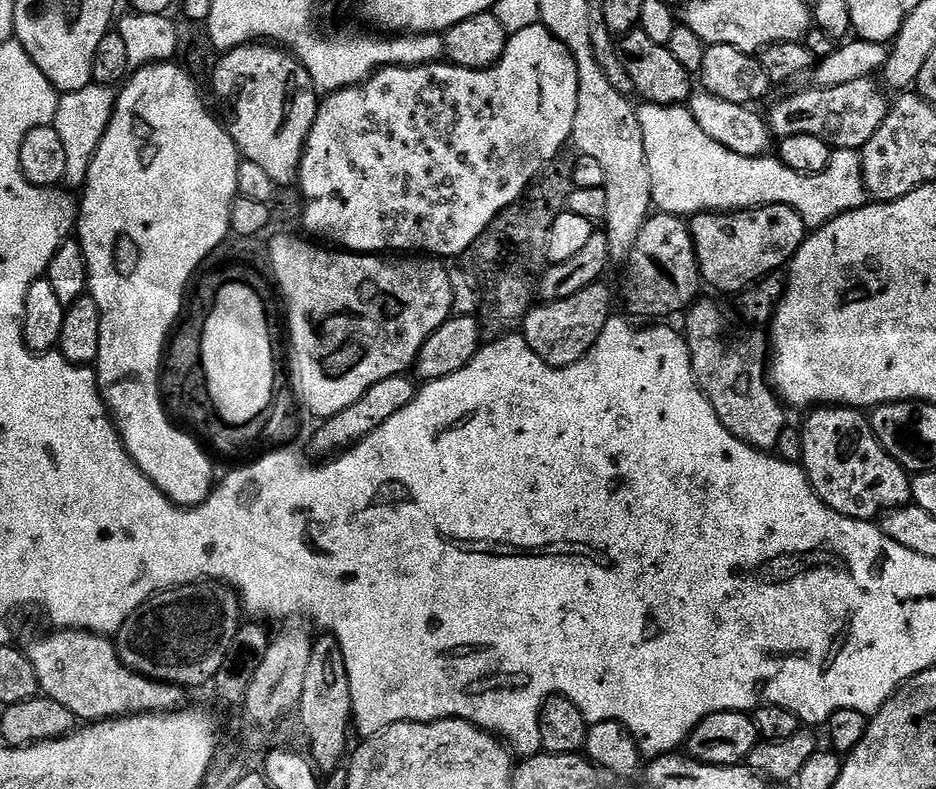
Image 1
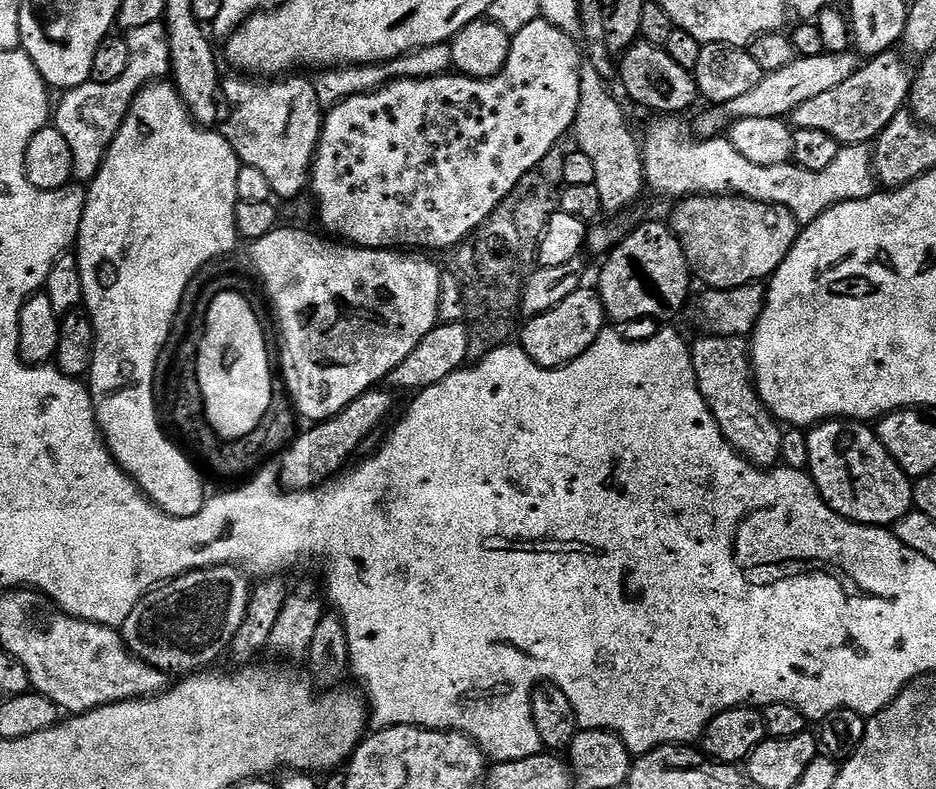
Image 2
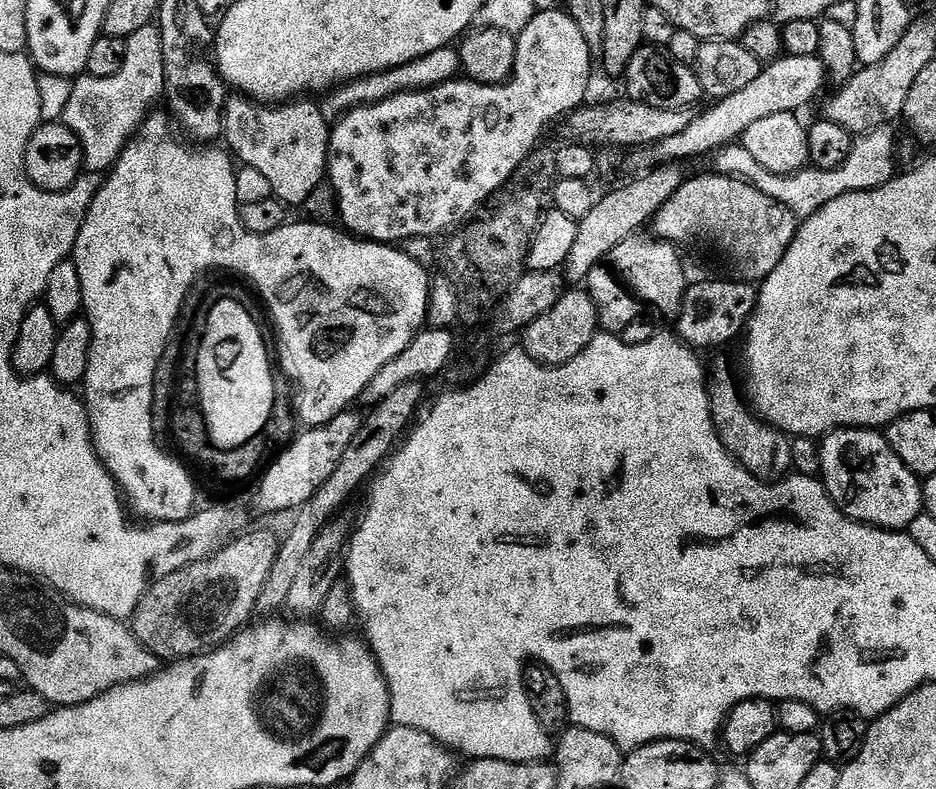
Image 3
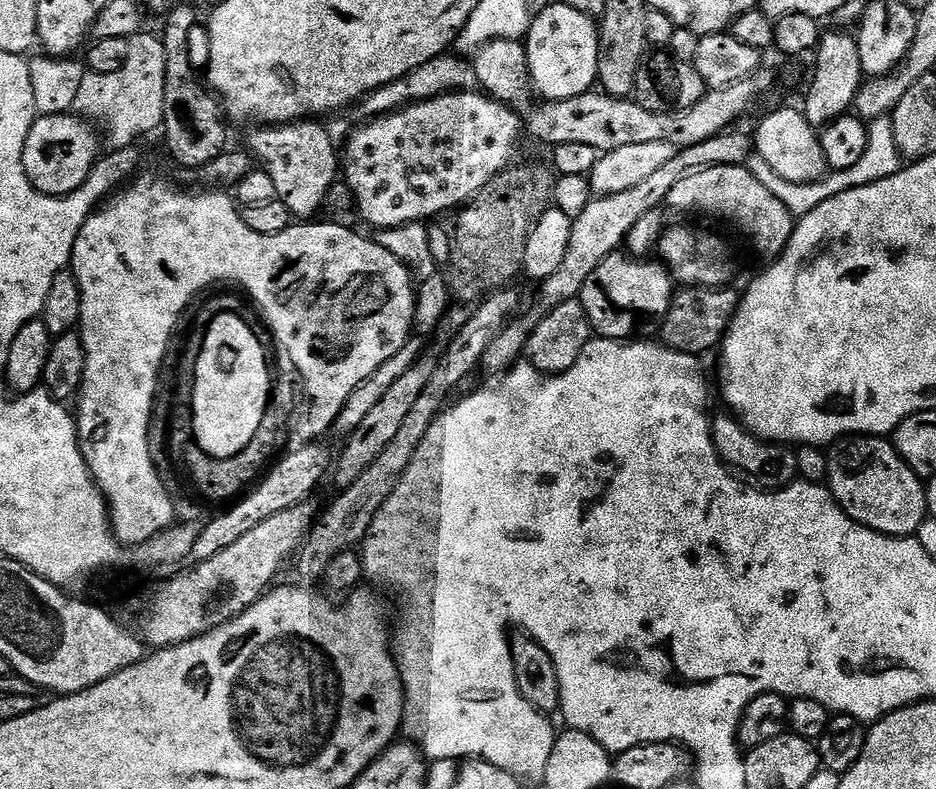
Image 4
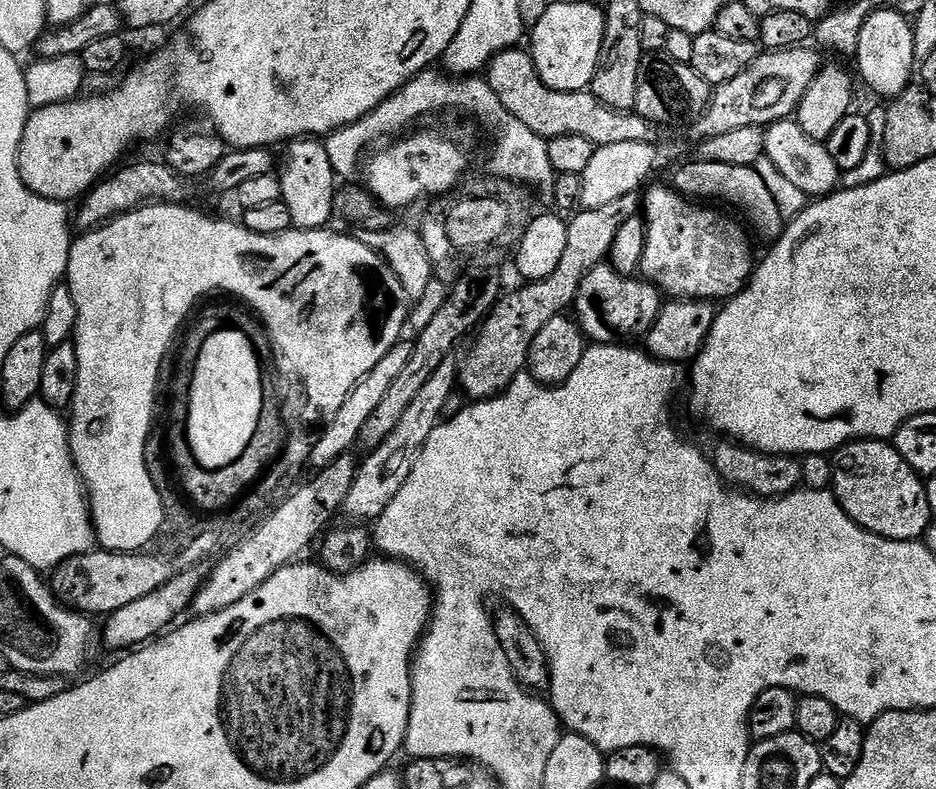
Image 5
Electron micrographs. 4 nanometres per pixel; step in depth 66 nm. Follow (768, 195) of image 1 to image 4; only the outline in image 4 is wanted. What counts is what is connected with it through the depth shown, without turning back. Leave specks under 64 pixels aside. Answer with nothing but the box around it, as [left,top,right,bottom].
[750,116,902,218]

